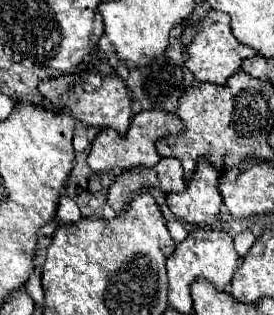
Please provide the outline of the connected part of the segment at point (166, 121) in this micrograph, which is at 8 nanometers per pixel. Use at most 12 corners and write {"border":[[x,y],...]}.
{"border":[[161,108],[133,116],[125,136],[103,128],[91,144],[93,172],[155,166],[155,140],[183,122]]}

